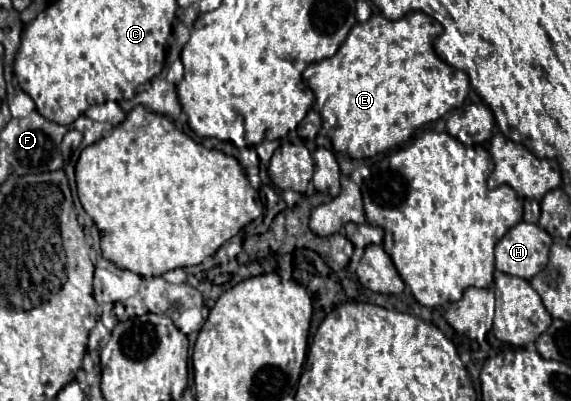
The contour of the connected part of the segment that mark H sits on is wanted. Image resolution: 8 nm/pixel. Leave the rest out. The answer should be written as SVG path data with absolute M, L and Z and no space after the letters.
M520 221L496 243L496 269L532 279L546 267L550 245L552 237L540 225Z

